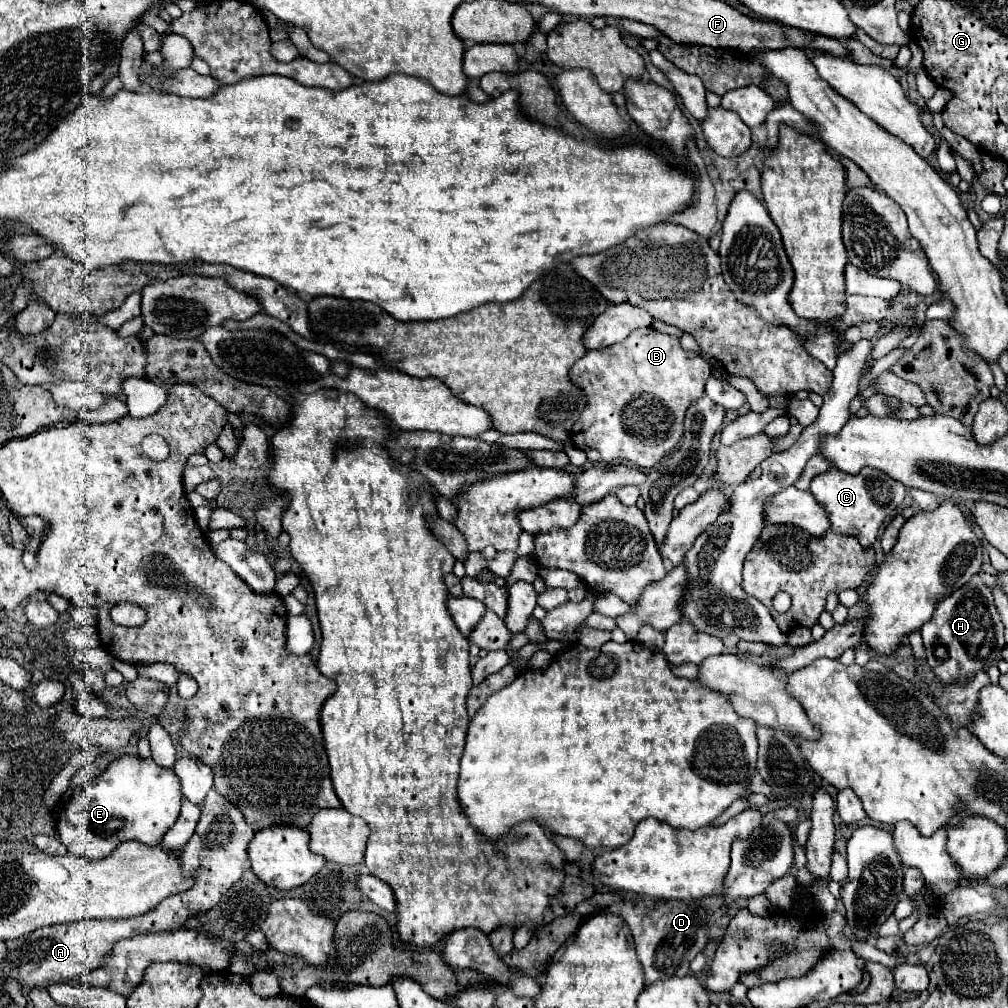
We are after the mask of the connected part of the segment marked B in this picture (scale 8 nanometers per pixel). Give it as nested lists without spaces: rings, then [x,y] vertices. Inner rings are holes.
[[[639,328],[619,344],[601,350],[589,350],[573,364],[569,372],[571,380],[587,392],[587,408],[581,412],[569,438],[587,454],[589,462],[613,462],[621,458],[641,468],[653,468],[677,446],[683,434],[685,412],[693,400],[703,396],[709,374],[711,372],[705,358],[683,350],[679,338],[661,334],[655,328]]]

